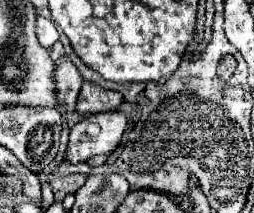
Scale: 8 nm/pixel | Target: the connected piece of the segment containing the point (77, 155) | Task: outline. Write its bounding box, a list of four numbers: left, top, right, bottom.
[65,111,127,163]

